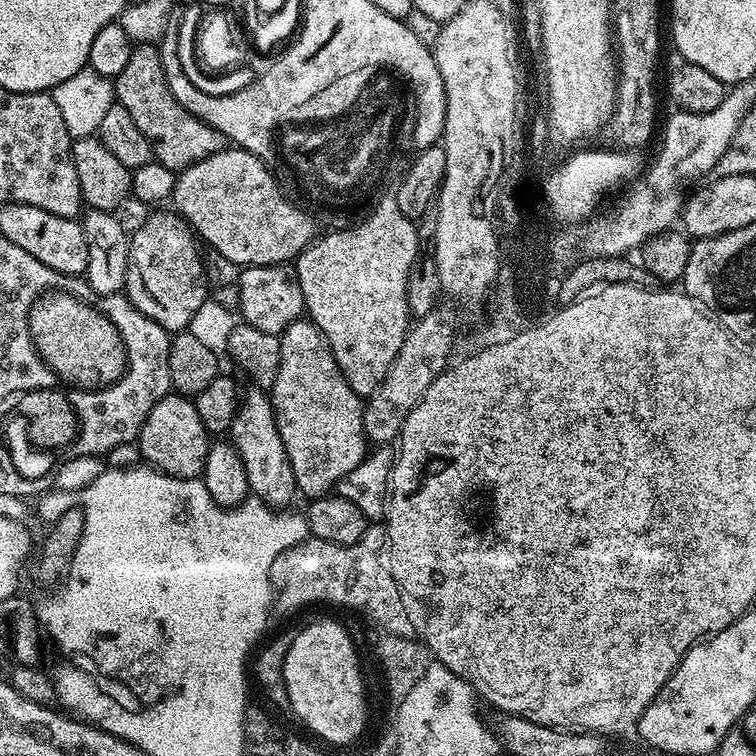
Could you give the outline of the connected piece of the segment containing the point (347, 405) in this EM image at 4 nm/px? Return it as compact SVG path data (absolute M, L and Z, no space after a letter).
M301 318L294 321L279 337L282 362L278 366L278 378L270 390L278 434L282 438L282 446L286 446L286 458L290 458L297 489L305 492L308 498L327 496L335 489L336 483L346 478L346 474L350 474L350 470L354 470L354 466L358 466L370 451L370 441L364 433L365 401L346 382L326 338L311 320Z

